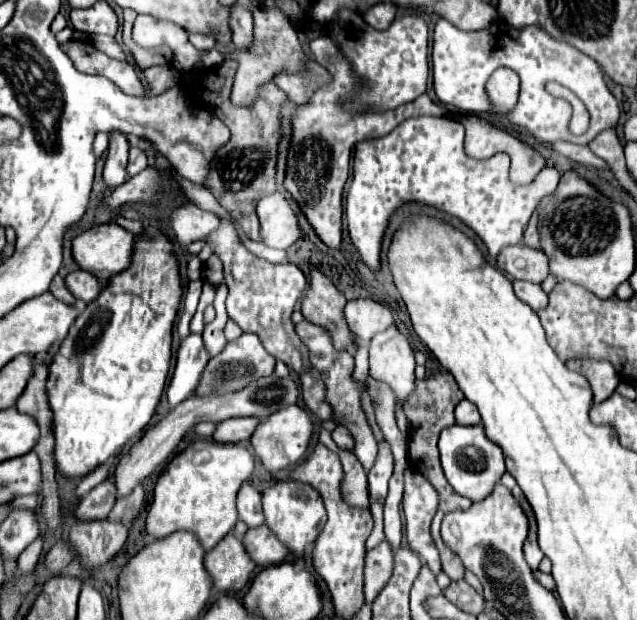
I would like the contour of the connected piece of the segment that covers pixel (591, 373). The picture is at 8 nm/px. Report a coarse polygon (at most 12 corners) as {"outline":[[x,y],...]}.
{"outline":[[569,360],[591,390],[593,404],[607,400],[619,376],[609,362]]}

